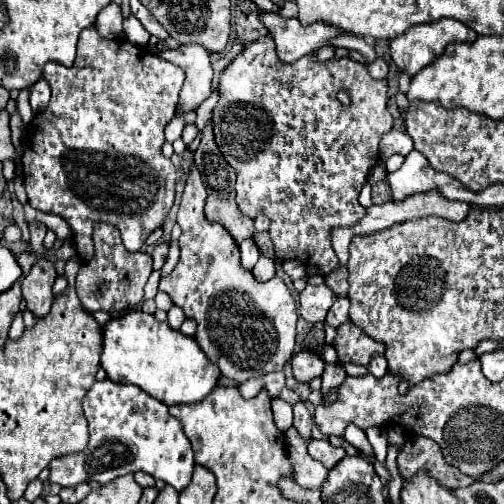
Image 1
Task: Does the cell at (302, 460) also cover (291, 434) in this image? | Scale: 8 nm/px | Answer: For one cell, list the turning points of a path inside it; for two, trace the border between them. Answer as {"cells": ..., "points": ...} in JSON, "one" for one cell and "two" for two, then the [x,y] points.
{"cells":"one","points":[[302,445]]}

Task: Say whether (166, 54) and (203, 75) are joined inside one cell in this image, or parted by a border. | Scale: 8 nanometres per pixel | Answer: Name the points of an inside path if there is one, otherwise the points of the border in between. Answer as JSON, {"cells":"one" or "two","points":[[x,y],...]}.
{"cells":"one","points":[[189,59]]}

